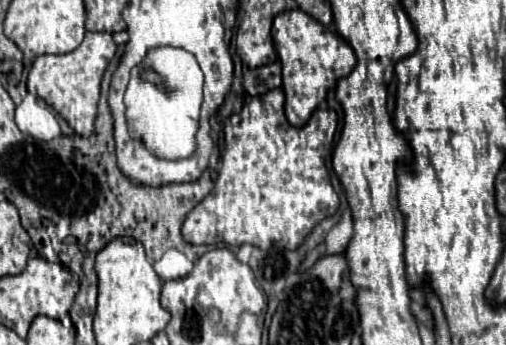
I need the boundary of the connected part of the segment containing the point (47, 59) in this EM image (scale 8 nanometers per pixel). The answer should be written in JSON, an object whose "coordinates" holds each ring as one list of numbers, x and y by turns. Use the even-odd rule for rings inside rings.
{"coordinates":[[86,33,78,49,66,55,40,55,34,59,32,71,28,75,28,91,42,97,54,111,58,111,68,125,90,137,94,133,94,121,100,101,100,83,104,69,116,53,116,43,110,33]]}

